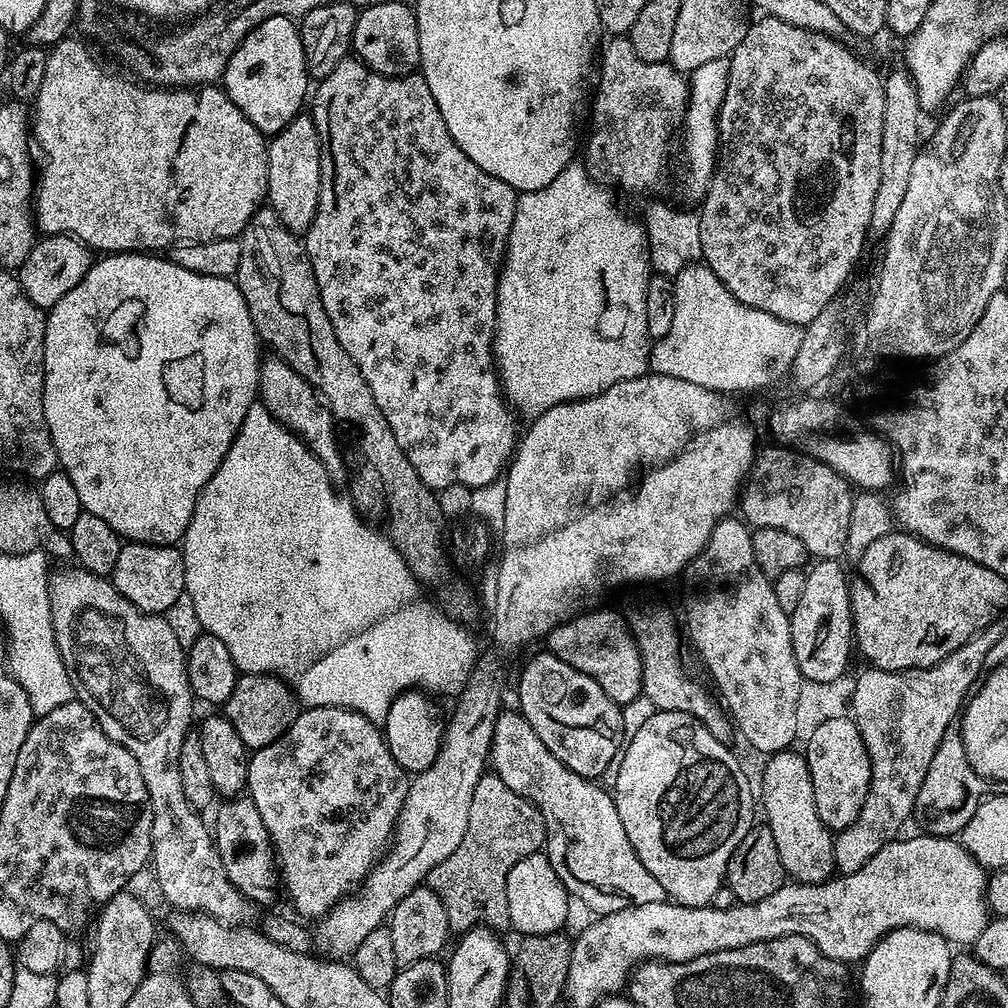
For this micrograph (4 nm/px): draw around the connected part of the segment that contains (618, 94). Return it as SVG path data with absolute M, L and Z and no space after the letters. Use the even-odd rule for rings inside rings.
M612 38L603 45L598 56L598 83L590 100L590 124L592 133L587 133L588 160L586 167L595 179L621 188L624 192L648 192L660 184L664 167L668 164L668 143L672 131L677 131L688 106L690 84L685 73L673 68L670 63L642 62L634 54L634 46L626 38Z

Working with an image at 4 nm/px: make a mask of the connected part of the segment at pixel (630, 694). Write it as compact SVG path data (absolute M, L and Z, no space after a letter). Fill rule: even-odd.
M600 606L595 610L582 612L573 616L565 624L560 624L546 637L547 651L557 656L562 662L574 666L582 674L594 678L602 690L614 703L627 706L637 699L641 699L642 686L642 658L638 652L635 638L628 629L627 619L623 615Z

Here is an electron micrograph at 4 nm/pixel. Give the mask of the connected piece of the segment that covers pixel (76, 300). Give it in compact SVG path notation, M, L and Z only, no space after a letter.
M117 252L101 255L93 263L91 270L84 275L82 282L78 282L78 286L74 286L74 290L70 290L70 294L62 297L47 313L46 338L44 339L44 413L46 414L46 426L50 430L50 438L56 447L56 459L59 467L70 478L70 482L74 482L74 490L78 490L81 509L102 518L102 522L106 522L106 526L113 528L125 541L137 544L170 544L176 546L184 539L186 530L190 526L190 518L194 514L194 506L198 502L206 482L210 482L214 470L218 470L222 458L226 458L226 454L246 418L246 410L250 410L250 406L257 403L260 390L260 365L262 363L260 348L262 349L262 344L256 335L254 322L250 318L246 298L242 298L240 287L236 285L235 279L210 278L206 274L194 274L194 270L182 270L182 266L178 266L172 259L164 257L163 260L160 256L163 255L147 252Z

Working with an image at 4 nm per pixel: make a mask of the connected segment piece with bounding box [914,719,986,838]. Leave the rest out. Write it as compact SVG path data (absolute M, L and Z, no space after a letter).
M952 720L946 726L946 734L942 734L942 742L938 750L934 750L934 762L930 762L930 770L926 770L926 778L920 783L915 819L920 819L920 824L929 836L955 837L963 833L965 826L974 818L978 806L986 799L986 780L979 776L967 761L966 747L963 746L961 721Z

